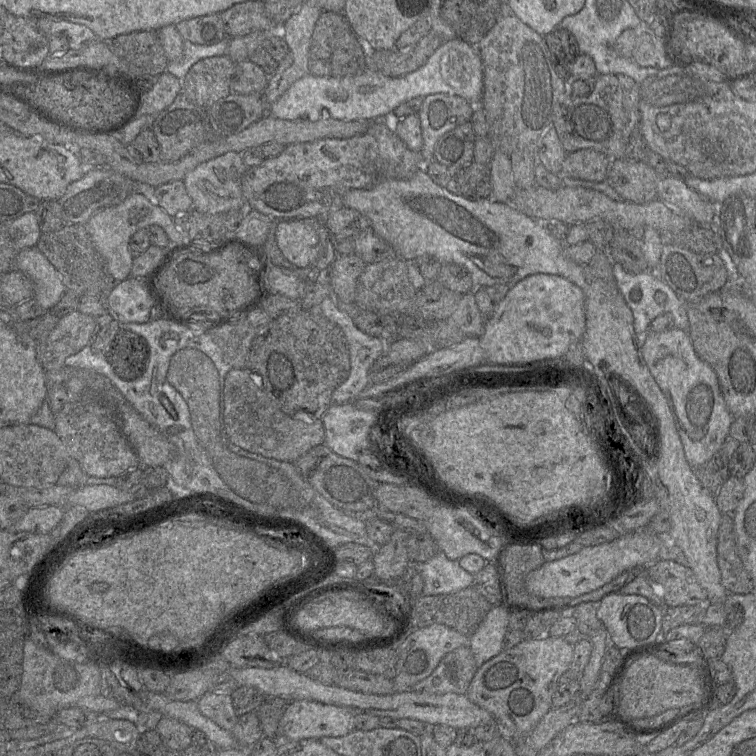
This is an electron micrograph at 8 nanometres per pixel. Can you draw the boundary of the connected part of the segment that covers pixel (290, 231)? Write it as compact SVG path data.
M274 219L274 220L278 220L278 224L276 227L276 243L277 243L279 250L283 254L283 256L290 263L292 263L293 265L295 265L298 268L307 268L307 267L310 267L311 265L313 265L315 263L315 261L317 260L318 253L319 253L319 233L306 221L307 219Z

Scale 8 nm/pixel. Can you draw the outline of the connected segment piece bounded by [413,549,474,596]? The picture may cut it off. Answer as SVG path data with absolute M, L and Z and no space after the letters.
M439 549L429 560L413 564L424 580L422 595L457 592L470 587L474 580L474 575L463 569L458 560L449 559Z

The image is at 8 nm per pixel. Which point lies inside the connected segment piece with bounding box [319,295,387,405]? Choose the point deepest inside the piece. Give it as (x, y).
(364, 350)

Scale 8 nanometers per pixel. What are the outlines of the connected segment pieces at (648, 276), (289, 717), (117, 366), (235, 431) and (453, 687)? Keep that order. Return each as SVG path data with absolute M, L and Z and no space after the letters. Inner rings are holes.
M613 262L612 269L616 285L633 313L634 330L638 338L643 339L650 331L651 322L662 314L671 314L674 327L687 331L688 333L687 302L678 297L654 271L633 273L627 271L617 262Z
M309 700L291 701L279 723L279 739L299 741L306 739L320 739L322 737L342 737L355 730L355 716L351 709L323 704Z
M120 329L104 356L117 376L133 381L141 377L147 368L149 347L140 335Z
M232 368L225 377L223 421L226 434L234 445L247 452L283 462L296 462L325 440L321 419L311 419L304 411L294 415L283 412L248 369Z
M468 638L466 644L445 655L433 672L411 689L432 693L466 694L477 669Z

